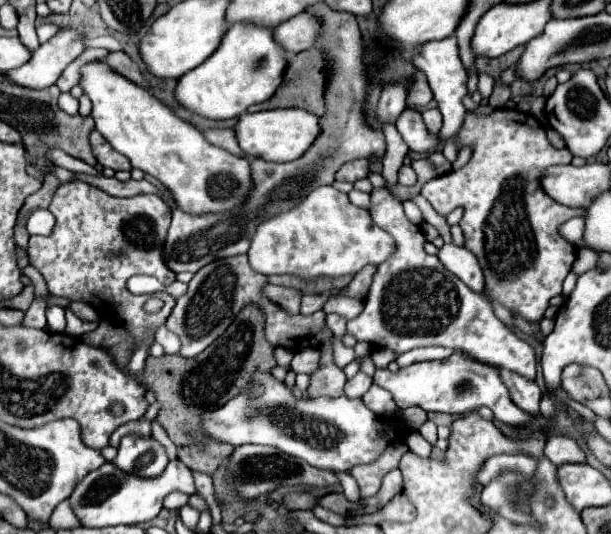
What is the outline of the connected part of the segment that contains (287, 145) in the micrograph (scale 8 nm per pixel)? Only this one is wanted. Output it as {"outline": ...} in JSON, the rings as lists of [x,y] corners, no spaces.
{"outline":[[[302,108],[266,110],[266,112],[252,112],[252,114],[244,112],[242,116],[238,116],[234,134],[242,152],[246,152],[250,158],[262,158],[270,162],[292,162],[300,158],[314,142],[314,138],[320,132],[318,124],[320,124],[318,116],[312,116]]]}

